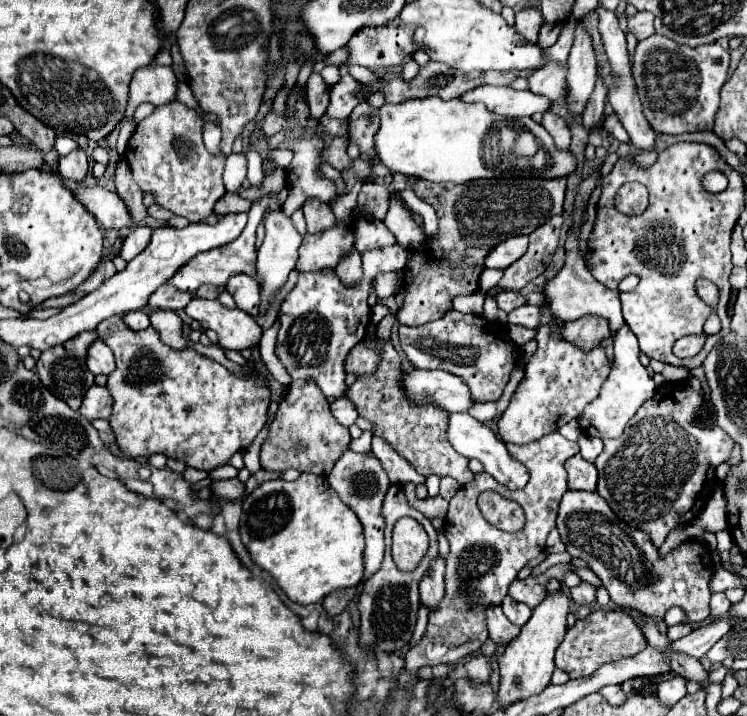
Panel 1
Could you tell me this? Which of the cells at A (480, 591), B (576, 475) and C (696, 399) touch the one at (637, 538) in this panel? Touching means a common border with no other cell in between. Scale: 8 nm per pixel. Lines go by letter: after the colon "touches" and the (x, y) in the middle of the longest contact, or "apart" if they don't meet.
A: touches (558, 508)
B: touches (582, 490)
C: touches (624, 521)

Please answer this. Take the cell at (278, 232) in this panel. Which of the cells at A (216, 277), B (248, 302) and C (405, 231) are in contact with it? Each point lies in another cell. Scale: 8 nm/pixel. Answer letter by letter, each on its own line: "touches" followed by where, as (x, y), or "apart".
A: touches (255, 265)
B: touches (261, 296)
C: apart

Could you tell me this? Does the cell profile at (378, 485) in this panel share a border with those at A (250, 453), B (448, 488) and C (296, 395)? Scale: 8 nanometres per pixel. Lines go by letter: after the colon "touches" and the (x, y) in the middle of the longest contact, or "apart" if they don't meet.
A: apart
B: apart
C: touches (336, 462)

